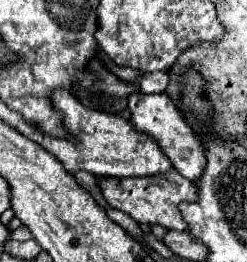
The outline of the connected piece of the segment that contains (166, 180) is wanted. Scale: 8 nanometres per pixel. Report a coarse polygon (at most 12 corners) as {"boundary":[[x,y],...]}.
{"boundary":[[175,169],[105,177],[107,203],[137,223],[189,233],[179,205],[199,189]]}

